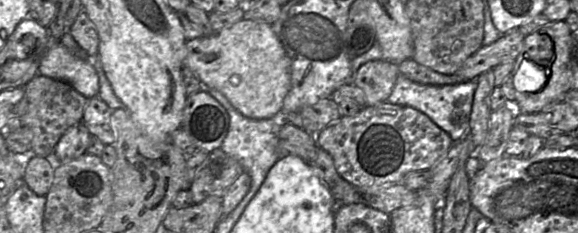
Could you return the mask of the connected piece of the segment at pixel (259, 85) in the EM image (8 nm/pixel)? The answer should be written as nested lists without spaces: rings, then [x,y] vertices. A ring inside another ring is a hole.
[[[243,19],[234,25],[186,41],[184,67],[193,71],[202,86],[221,92],[233,107],[250,119],[273,117],[291,87],[290,60],[272,25]]]

